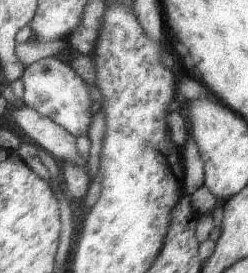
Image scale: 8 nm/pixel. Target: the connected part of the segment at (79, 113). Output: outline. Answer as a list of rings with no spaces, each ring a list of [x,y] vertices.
[[[58,56],[41,58],[27,65],[23,71],[21,80],[25,86],[23,102],[29,108],[36,109],[41,116],[47,116],[60,124],[67,132],[79,138],[79,134],[85,134],[89,128],[89,94],[87,94],[87,83],[83,86],[80,73],[73,70],[68,62]]]

